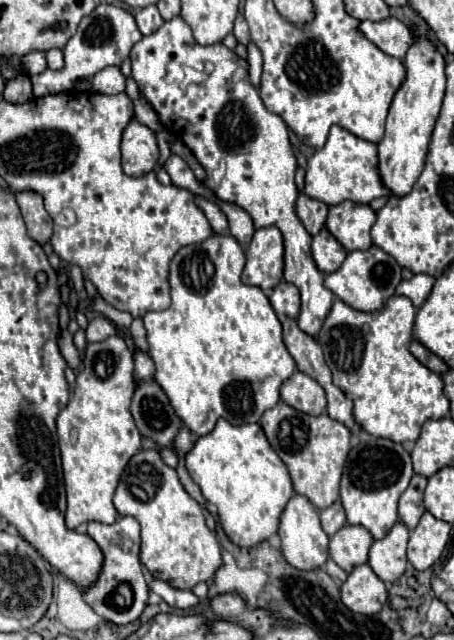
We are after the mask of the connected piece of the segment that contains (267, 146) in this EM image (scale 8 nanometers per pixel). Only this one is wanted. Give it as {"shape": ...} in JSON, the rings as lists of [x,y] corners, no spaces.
{"shape":[[[175,17],[163,23],[159,31],[143,37],[139,43],[133,45],[131,65],[133,65],[131,75],[137,81],[141,95],[159,115],[161,125],[167,131],[173,131],[193,151],[193,155],[205,169],[207,173],[205,185],[213,189],[213,193],[221,201],[229,201],[243,207],[253,217],[255,229],[269,227],[269,225],[279,227],[284,243],[283,278],[301,291],[301,313],[297,317],[299,329],[311,335],[313,339],[317,339],[321,325],[333,305],[333,293],[325,289],[323,273],[317,271],[317,265],[311,257],[311,235],[305,231],[303,223],[299,221],[295,213],[295,201],[297,201],[299,189],[295,185],[297,161],[289,143],[289,129],[279,115],[269,113],[265,109],[257,89],[249,83],[247,61],[239,59],[223,43],[207,45],[207,47],[199,45],[193,39],[189,25],[181,17]]]}

